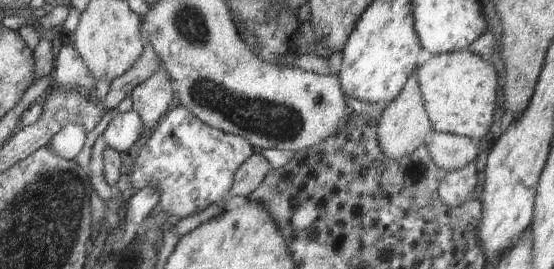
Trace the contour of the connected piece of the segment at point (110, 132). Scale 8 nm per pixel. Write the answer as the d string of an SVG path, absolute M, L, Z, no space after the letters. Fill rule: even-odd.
M135 111L118 113L109 122L102 133L102 138L108 147L117 152L128 152L137 142L143 132L144 124L140 114Z

